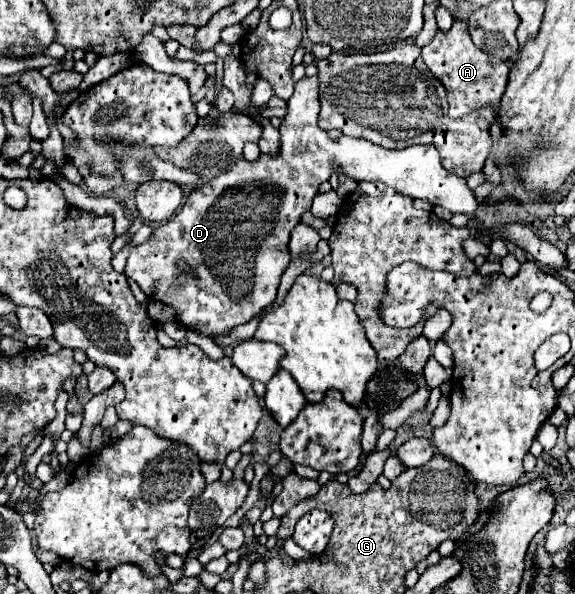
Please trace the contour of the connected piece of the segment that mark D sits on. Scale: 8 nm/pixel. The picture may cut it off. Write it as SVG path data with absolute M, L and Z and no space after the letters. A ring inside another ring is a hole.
M317 76L301 78L295 84L293 96L287 100L287 114L281 118L279 154L275 156L261 154L255 162L247 162L241 158L225 174L197 186L183 204L183 208L169 222L155 226L153 234L143 244L131 250L125 266L127 278L135 280L139 288L153 300L159 300L161 304L175 308L177 312L175 318L183 328L195 330L203 336L227 334L235 326L255 318L265 306L273 304L281 282L281 274L287 270L291 262L289 234L301 222L301 216L311 210L311 202L319 190L319 184L327 182L331 174L343 172L357 182L383 182L385 186L391 186L413 200L421 198L427 200L429 204L437 204L451 212L473 214L475 210L487 206L487 202L477 202L475 194L467 188L467 182L463 178L449 174L441 166L439 152L431 144L407 146L403 150L387 150L361 138L331 140L327 132L323 132L317 124L319 116L317 96L319 96ZM175 260L189 262L197 270L197 278L181 278L179 284L179 278L175 278Z

